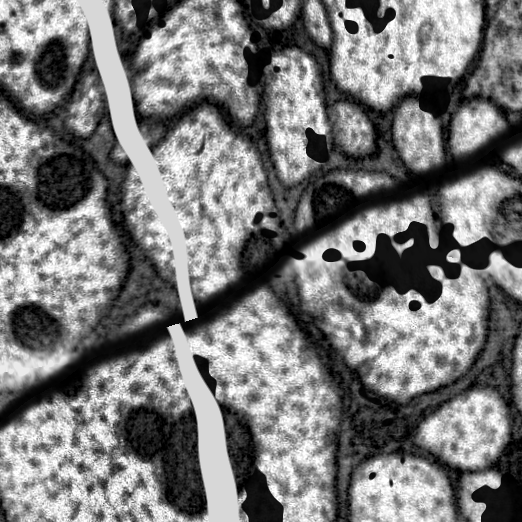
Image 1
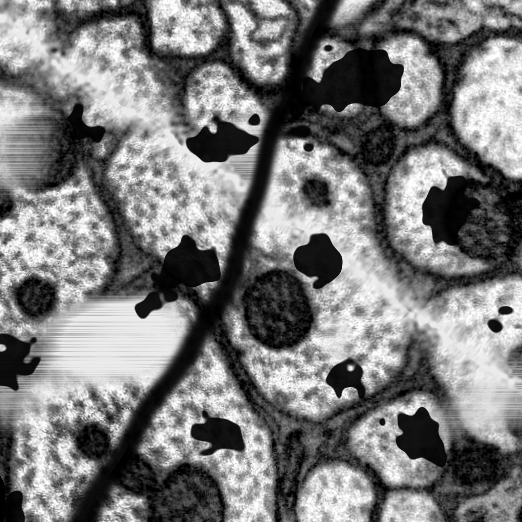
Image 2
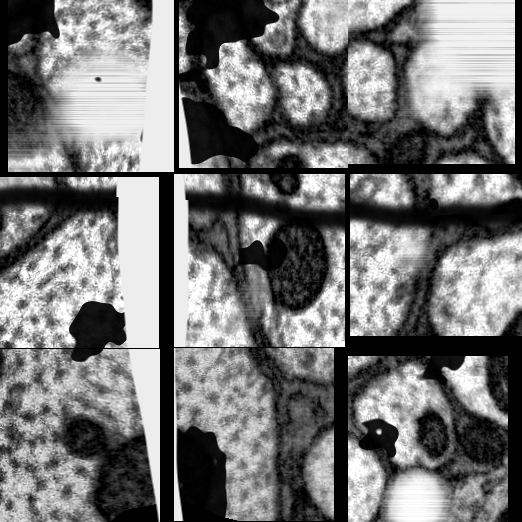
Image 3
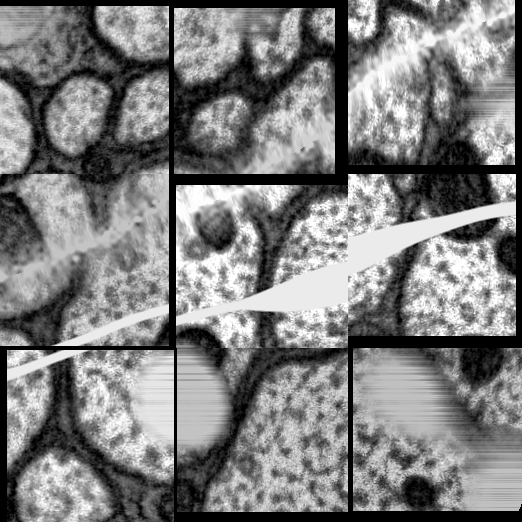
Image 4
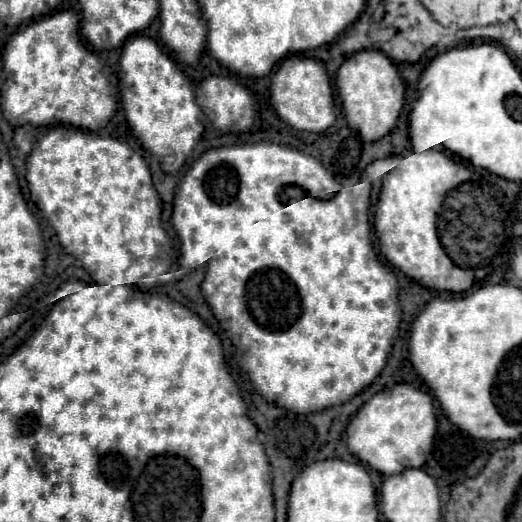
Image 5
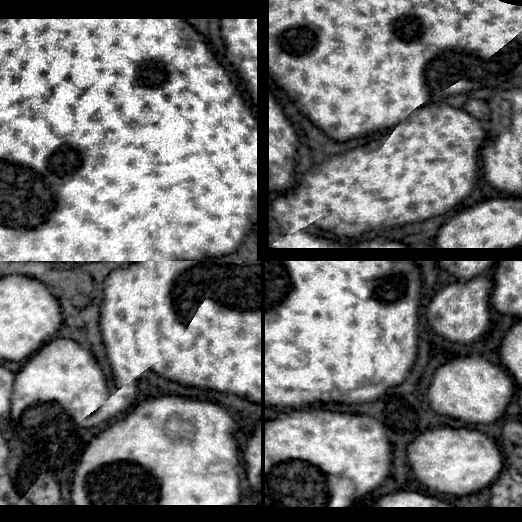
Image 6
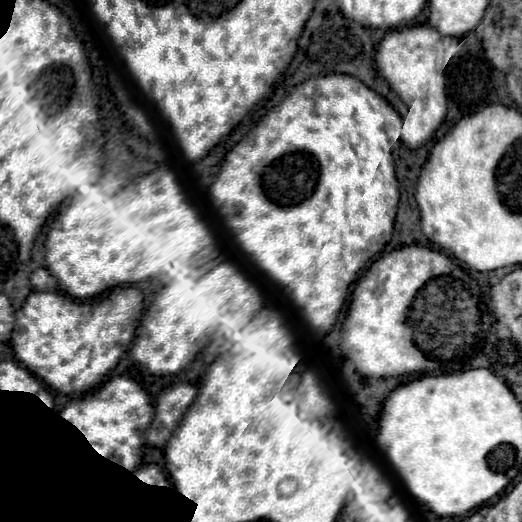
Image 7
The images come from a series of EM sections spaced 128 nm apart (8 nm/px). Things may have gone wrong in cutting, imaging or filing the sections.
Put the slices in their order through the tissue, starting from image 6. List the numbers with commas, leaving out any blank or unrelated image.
6, 3, 2, 4, 5, 7, 1

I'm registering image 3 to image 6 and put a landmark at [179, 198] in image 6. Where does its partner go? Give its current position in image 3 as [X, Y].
[194, 339]

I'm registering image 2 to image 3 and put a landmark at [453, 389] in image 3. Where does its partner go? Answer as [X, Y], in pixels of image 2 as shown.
[467, 413]

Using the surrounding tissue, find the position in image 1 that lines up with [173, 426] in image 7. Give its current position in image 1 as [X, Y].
[321, 7]

